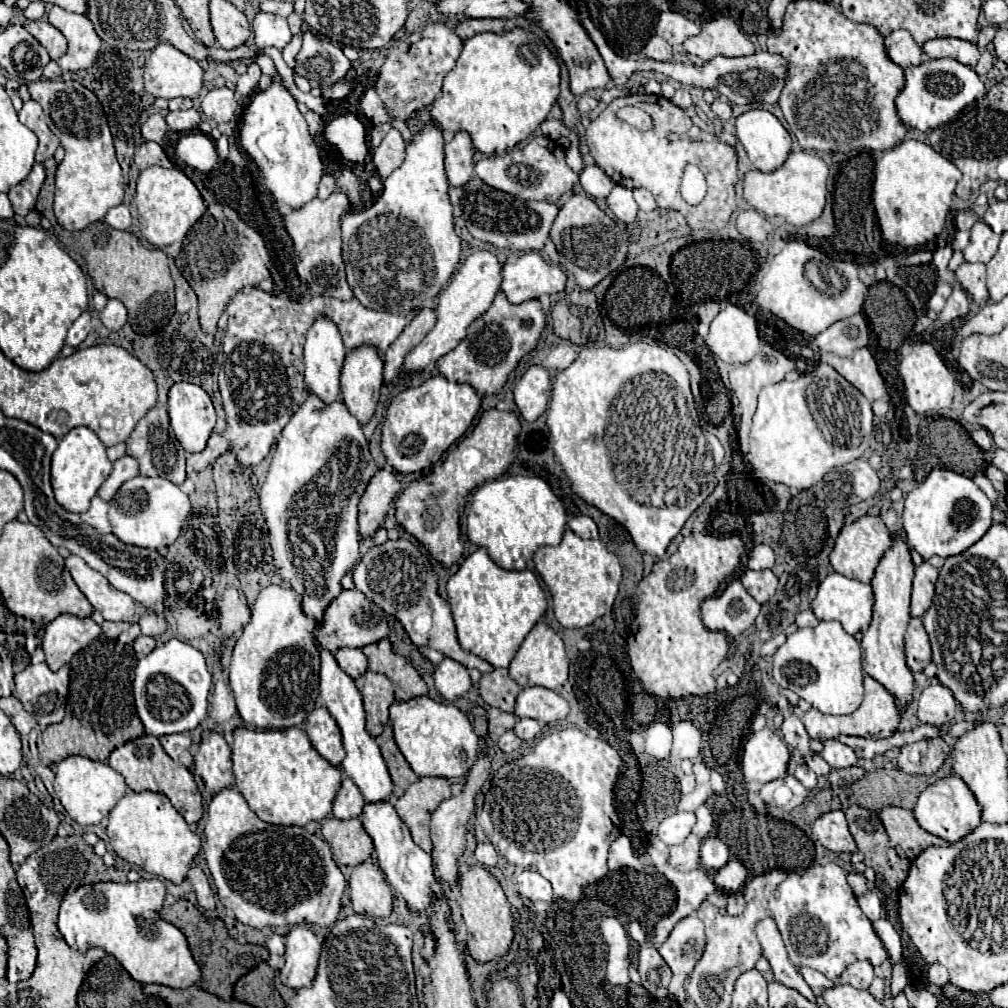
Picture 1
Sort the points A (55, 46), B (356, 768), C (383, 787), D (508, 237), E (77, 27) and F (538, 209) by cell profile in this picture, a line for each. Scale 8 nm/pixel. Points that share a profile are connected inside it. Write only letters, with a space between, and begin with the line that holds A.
A
B C
D F
E

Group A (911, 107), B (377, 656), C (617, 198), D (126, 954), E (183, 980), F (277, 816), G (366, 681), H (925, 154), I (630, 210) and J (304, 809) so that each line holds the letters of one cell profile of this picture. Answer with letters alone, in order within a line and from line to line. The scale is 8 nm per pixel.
A
B
C I
D E
F J
G
H

